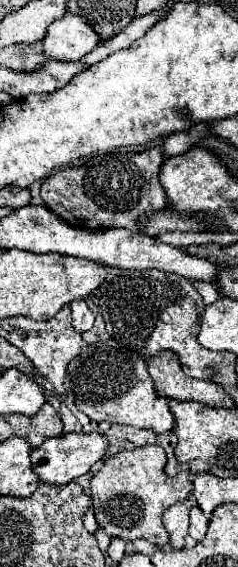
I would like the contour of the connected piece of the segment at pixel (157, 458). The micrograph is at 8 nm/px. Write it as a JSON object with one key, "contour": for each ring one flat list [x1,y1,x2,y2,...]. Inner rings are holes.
{"contour":[[142,446,134,450,122,450,116,456,104,460,104,466,90,480,92,510,98,524,108,536,122,540,144,538,156,546,168,544,168,534,162,524,162,514,172,504,186,500,192,492,188,472,178,472,174,478,164,474,166,452,160,446]]}

